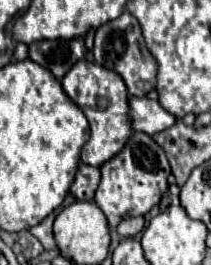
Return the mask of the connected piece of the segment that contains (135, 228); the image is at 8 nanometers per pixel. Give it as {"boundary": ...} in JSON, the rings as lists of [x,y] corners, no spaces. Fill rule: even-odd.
{"boundary":[[[137,216],[137,218],[125,218],[125,220],[121,220],[119,226],[117,226],[117,232],[123,238],[131,238],[131,236],[139,234],[143,228],[145,228],[145,220],[141,216]]]}

